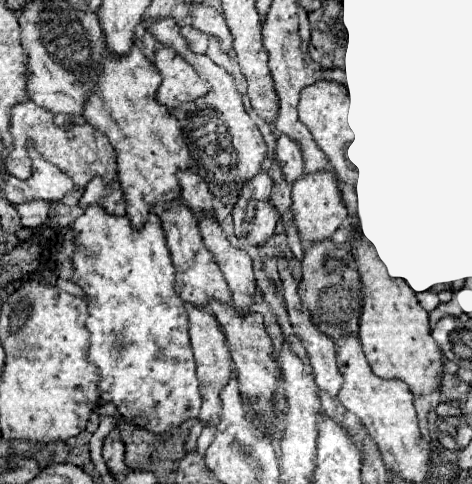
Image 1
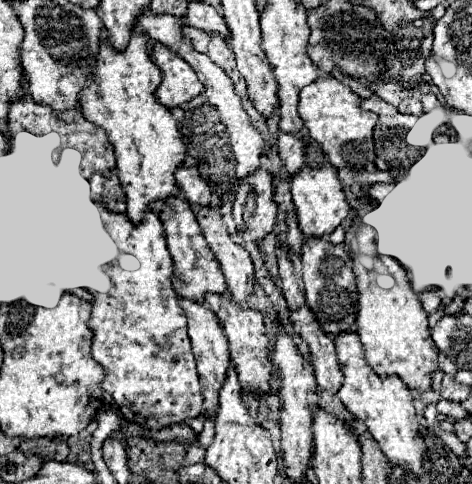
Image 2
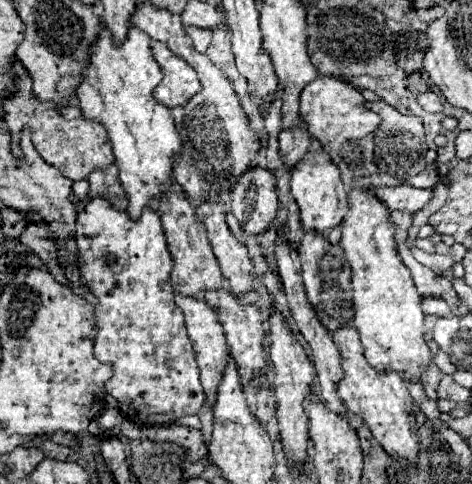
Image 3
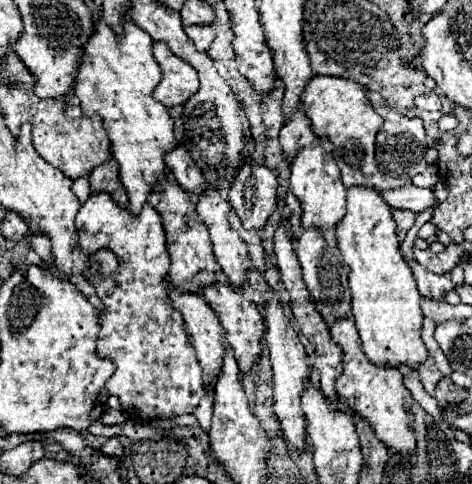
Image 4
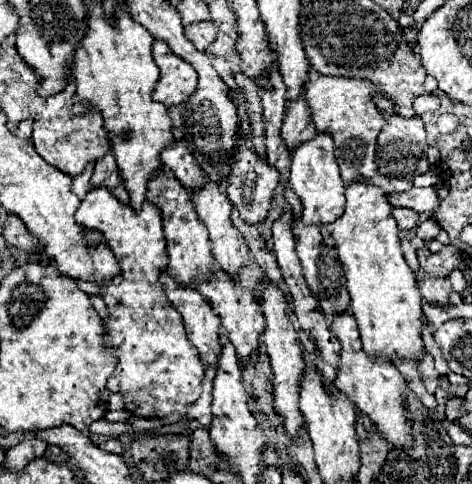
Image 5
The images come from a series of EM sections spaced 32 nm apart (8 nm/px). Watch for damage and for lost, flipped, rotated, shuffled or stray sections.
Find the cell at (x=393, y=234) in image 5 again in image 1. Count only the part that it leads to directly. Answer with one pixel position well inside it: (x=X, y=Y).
(x=395, y=332)

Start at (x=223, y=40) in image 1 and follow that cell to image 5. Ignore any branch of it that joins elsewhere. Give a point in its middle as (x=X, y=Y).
(x=192, y=11)

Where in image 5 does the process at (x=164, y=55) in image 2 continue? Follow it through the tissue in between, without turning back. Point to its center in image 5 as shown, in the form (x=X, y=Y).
(x=178, y=81)

